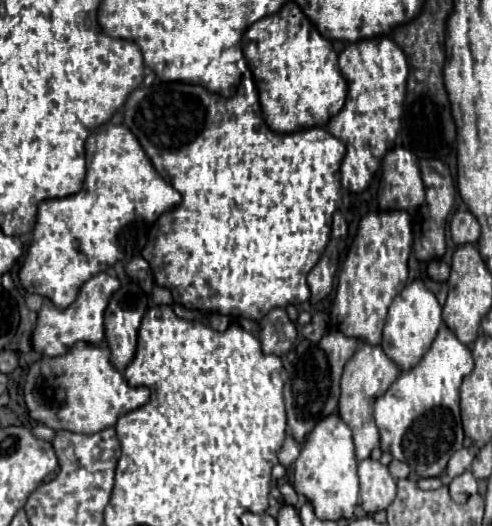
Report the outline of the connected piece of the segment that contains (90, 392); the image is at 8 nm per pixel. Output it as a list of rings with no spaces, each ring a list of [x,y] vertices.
[[[77,342],[67,354],[41,358],[29,366],[23,396],[29,416],[53,430],[69,430],[95,434],[107,426],[115,426],[117,418],[149,402],[145,386],[129,386],[123,374],[111,364],[107,344]]]

